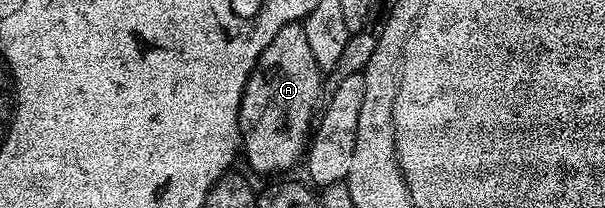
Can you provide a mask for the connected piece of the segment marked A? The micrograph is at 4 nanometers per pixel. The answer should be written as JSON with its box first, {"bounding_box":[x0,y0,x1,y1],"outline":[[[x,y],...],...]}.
{"bounding_box":[239,23,323,171],"outline":[[[288,23],[283,25],[283,29],[279,29],[279,33],[275,33],[275,37],[271,37],[271,45],[267,45],[267,49],[263,49],[263,53],[257,62],[257,69],[251,73],[251,77],[247,81],[247,85],[243,89],[243,97],[239,105],[239,129],[241,130],[241,146],[243,148],[243,159],[250,163],[257,171],[289,171],[293,166],[302,162],[303,156],[307,151],[307,140],[311,135],[311,128],[315,123],[315,111],[313,115],[313,106],[320,104],[323,99],[323,91],[321,95],[321,83],[323,87],[323,72],[315,61],[315,56],[311,53],[311,48],[307,46],[307,33],[301,23]]]}

